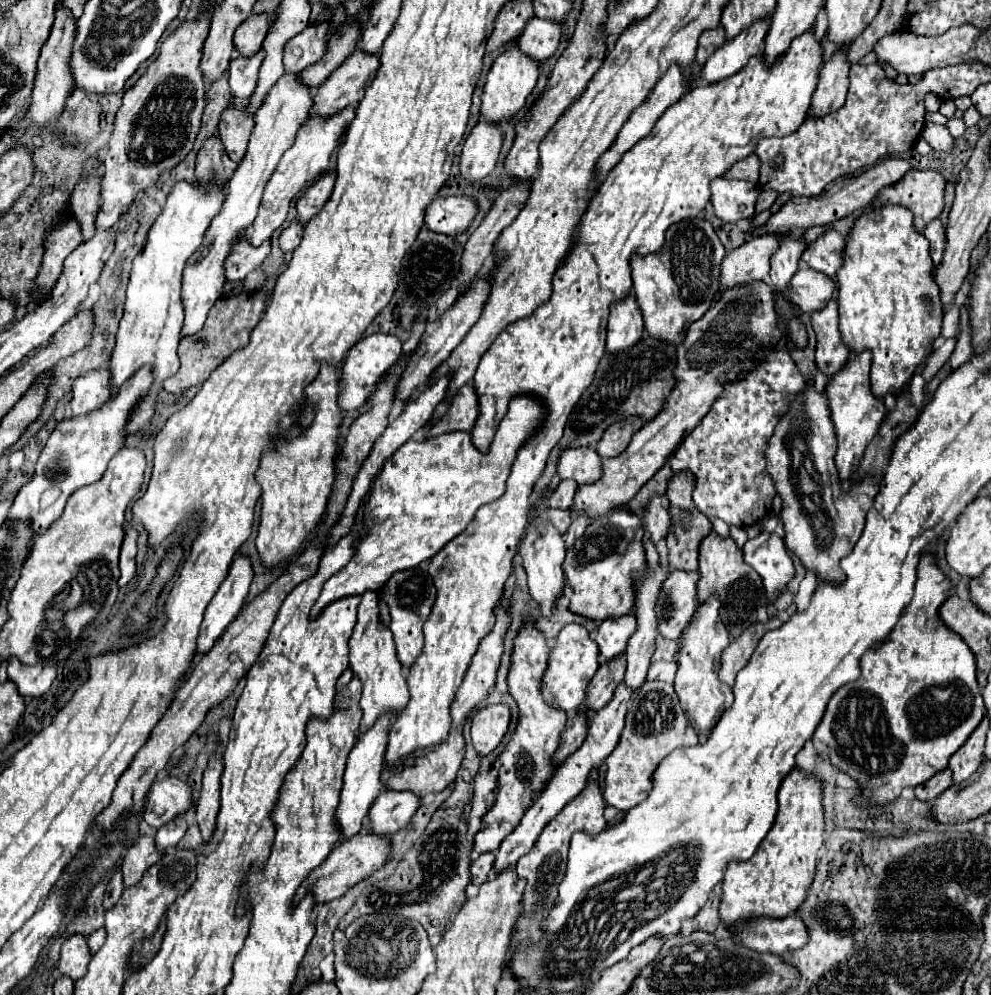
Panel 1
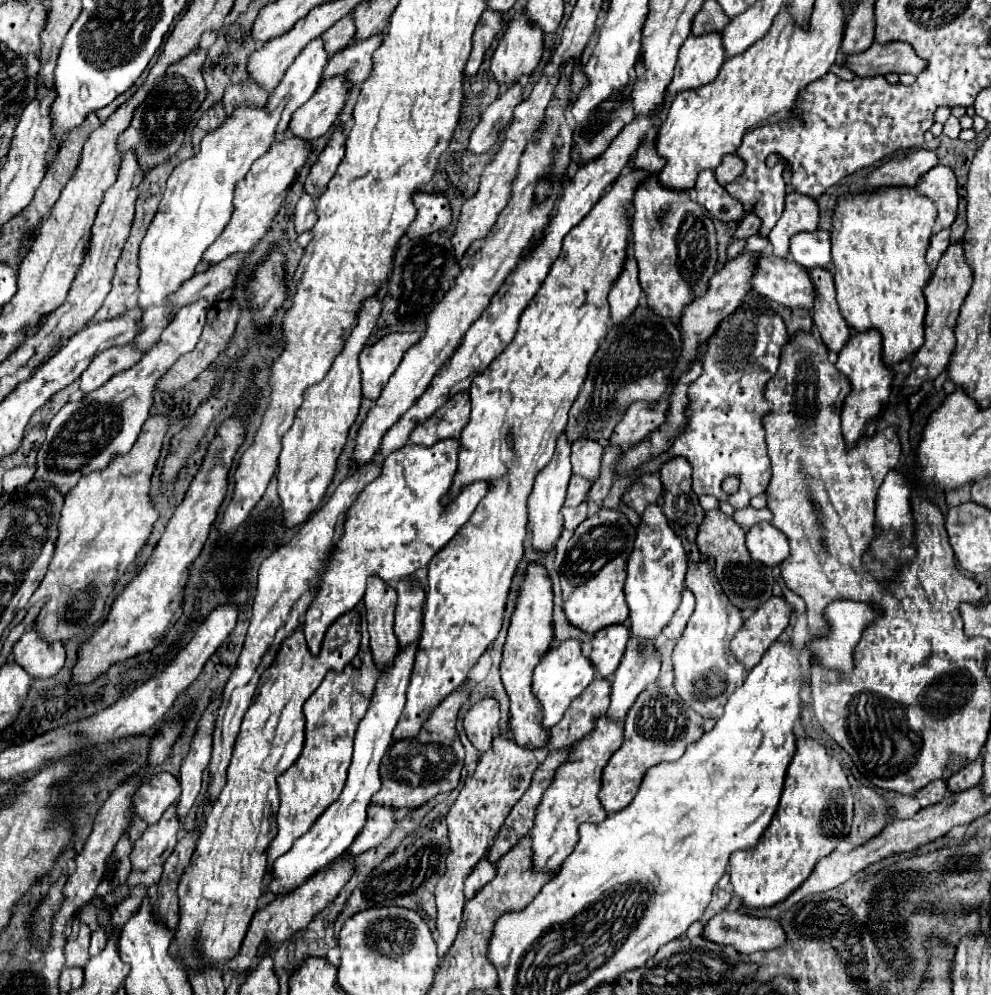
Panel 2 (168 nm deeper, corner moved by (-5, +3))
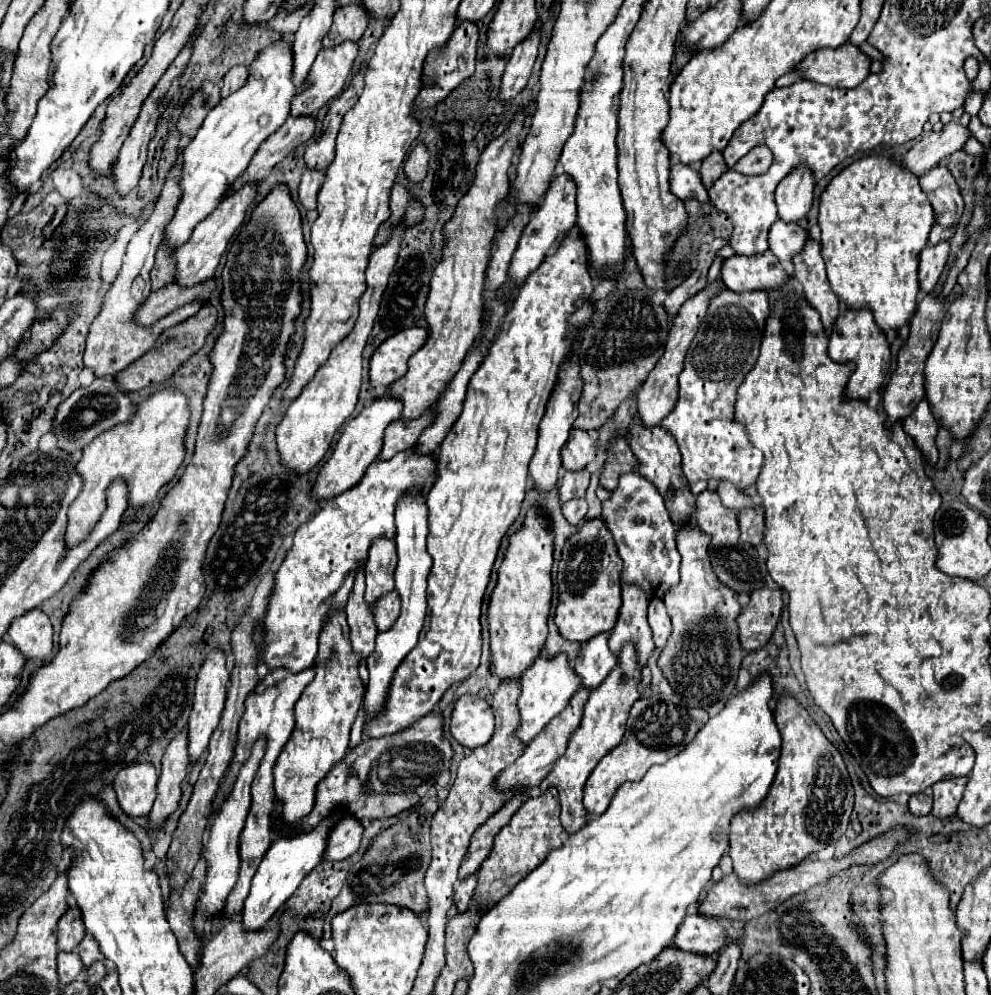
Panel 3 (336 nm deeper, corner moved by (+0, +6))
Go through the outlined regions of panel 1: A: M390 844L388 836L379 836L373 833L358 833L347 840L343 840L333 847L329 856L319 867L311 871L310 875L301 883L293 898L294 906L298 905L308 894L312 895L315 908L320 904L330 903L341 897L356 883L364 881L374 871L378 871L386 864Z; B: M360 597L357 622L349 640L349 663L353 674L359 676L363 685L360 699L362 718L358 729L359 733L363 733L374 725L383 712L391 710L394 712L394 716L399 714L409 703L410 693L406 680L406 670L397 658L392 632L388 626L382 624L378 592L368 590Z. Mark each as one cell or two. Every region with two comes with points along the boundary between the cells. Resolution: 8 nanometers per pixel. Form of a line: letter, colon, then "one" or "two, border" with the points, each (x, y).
A: one
B: one

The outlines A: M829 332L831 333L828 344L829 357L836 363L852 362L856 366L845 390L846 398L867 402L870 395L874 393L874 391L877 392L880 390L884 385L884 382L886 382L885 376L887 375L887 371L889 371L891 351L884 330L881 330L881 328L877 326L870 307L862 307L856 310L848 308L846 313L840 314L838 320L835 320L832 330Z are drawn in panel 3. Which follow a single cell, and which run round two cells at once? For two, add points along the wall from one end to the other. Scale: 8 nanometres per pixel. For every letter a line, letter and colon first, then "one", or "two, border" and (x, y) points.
A: one

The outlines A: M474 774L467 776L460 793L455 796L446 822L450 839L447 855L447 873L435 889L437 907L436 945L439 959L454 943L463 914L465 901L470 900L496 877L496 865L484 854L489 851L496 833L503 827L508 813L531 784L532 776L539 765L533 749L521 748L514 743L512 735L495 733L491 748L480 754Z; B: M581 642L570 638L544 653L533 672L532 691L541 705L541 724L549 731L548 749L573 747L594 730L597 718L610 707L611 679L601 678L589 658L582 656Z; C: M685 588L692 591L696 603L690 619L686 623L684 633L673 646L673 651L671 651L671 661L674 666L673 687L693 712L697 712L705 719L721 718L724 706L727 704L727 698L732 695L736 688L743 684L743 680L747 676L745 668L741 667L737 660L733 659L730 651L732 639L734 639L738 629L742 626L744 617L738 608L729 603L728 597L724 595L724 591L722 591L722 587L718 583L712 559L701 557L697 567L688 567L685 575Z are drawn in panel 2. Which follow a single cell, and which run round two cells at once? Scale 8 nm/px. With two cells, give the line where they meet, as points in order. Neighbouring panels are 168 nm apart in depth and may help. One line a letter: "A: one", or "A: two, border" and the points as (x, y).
A: two, border (483, 856), (464, 881), (463, 893), (466, 900)
B: two, border (597, 676), (567, 706), (561, 718), (549, 731)
C: one

